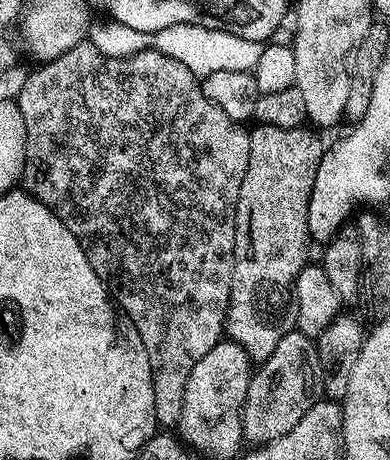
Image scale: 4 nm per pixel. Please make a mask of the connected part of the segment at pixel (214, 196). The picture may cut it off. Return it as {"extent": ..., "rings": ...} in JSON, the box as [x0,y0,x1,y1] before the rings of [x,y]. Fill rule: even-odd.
{"extent":[17,42,250,426],"rings":[[[84,42],[73,46],[56,60],[48,60],[35,67],[39,68],[32,67],[28,71],[25,86],[21,86],[21,94],[17,98],[21,118],[25,118],[22,187],[30,196],[40,200],[67,227],[73,238],[77,238],[81,250],[85,250],[85,258],[89,258],[89,266],[93,266],[95,273],[114,289],[113,296],[119,311],[130,320],[137,334],[141,334],[145,354],[149,354],[155,423],[159,426],[178,425],[185,382],[193,366],[197,366],[197,362],[201,362],[201,358],[205,358],[205,354],[209,354],[209,350],[213,350],[213,346],[217,346],[225,336],[227,307],[231,305],[233,286],[235,207],[241,194],[241,182],[245,182],[245,170],[249,166],[250,131],[240,121],[229,118],[221,106],[213,106],[213,102],[205,98],[200,77],[195,76],[189,66],[181,66],[177,58],[169,58],[154,50],[132,56],[106,56],[97,50],[97,46]]]}

